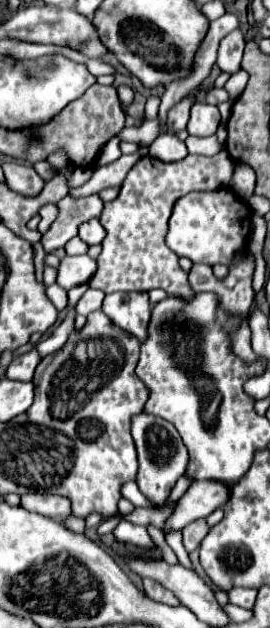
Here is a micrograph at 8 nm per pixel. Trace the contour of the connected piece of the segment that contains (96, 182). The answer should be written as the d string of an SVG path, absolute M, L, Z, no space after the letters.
M133 153L133 155L121 155L119 159L93 169L91 179L87 183L83 183L83 187L77 187L75 191L71 191L71 197L73 199L81 199L85 195L99 193L99 191L103 191L107 187L121 187L123 185L123 179L127 177L127 171L137 161L139 161L139 155L137 153Z

